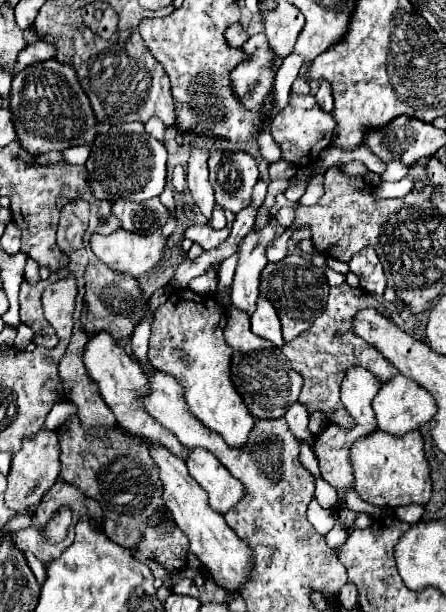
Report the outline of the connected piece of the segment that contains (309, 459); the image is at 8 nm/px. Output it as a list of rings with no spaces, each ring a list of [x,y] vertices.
[[[298,440],[300,446],[300,461],[305,468],[307,468],[311,474],[316,478],[321,477],[320,469],[319,469],[319,462],[313,449],[310,446],[307,446],[305,442]]]

